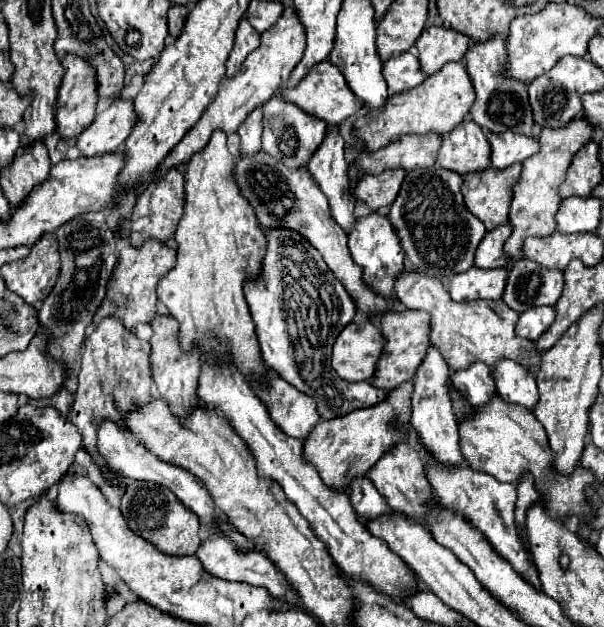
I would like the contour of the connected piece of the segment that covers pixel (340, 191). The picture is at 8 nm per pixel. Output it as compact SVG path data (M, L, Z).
M337 128L329 130L325 140L323 140L323 146L319 146L319 150L315 152L315 156L309 160L307 164L307 170L309 174L313 176L315 184L323 190L323 194L329 198L329 208L331 208L331 216L333 220L345 230L345 232L351 232L351 228L355 226L355 216L353 216L353 208L357 204L351 188L349 188L349 164L345 160L345 154L343 154L343 138L339 134Z

